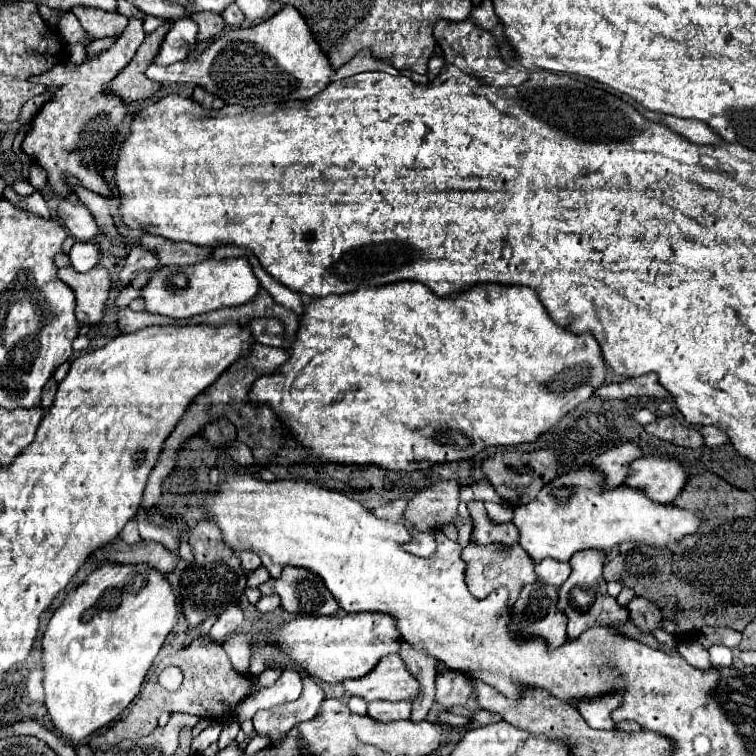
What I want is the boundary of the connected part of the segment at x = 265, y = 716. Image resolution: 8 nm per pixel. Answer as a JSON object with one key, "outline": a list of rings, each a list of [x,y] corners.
{"outline":[[[306,677],[302,695],[294,703],[286,703],[282,707],[258,711],[252,717],[254,729],[258,735],[270,737],[268,747],[272,747],[272,745],[276,745],[276,741],[280,741],[280,737],[284,737],[284,733],[294,729],[298,723],[316,717],[322,701],[324,701],[324,691],[312,679]]]}

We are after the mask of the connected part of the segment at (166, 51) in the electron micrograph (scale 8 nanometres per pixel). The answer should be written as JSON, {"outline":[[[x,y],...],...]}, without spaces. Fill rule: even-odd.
{"outline":[[[190,17],[174,21],[170,31],[164,35],[164,39],[160,43],[154,63],[156,65],[172,65],[176,61],[186,59],[188,53],[194,49],[196,31],[198,31],[198,27]]]}

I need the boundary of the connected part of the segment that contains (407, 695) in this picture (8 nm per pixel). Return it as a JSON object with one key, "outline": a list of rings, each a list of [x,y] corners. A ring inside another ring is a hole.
{"outline":[[[388,655],[378,661],[376,669],[368,673],[368,677],[360,677],[356,681],[344,681],[344,693],[362,697],[364,701],[400,701],[400,699],[416,699],[418,683],[404,667],[398,655]]]}

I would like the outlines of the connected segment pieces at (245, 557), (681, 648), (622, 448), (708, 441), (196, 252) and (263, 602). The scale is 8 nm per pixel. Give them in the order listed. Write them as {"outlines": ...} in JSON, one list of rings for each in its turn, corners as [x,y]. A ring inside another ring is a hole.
{"outlines":[[[[240,553],[240,561],[242,561],[242,567],[246,573],[252,573],[260,567],[260,557],[256,553]]],[[[684,641],[678,645],[678,653],[694,667],[700,667],[700,669],[712,669],[712,663],[710,663],[710,655],[706,651],[706,647],[702,647],[700,643],[696,641]]],[[[624,443],[618,447],[608,449],[606,453],[602,453],[600,457],[596,457],[596,461],[592,461],[592,465],[604,473],[606,477],[606,485],[614,487],[614,485],[622,485],[624,477],[628,475],[630,463],[638,457],[642,457],[642,449],[638,445],[632,443]]],[[[700,427],[698,433],[704,437],[704,445],[724,445],[728,443],[728,437],[724,437],[724,433],[718,427]]],[[[148,233],[136,241],[142,243],[146,249],[156,251],[160,257],[160,265],[192,265],[192,263],[200,263],[204,257],[212,253],[210,247],[194,247],[190,243],[172,243],[164,237],[156,237]]],[[[262,595],[260,601],[256,603],[256,607],[258,607],[258,611],[262,611],[262,613],[274,611],[276,607],[280,607],[280,597],[276,597],[276,595]]]]}

